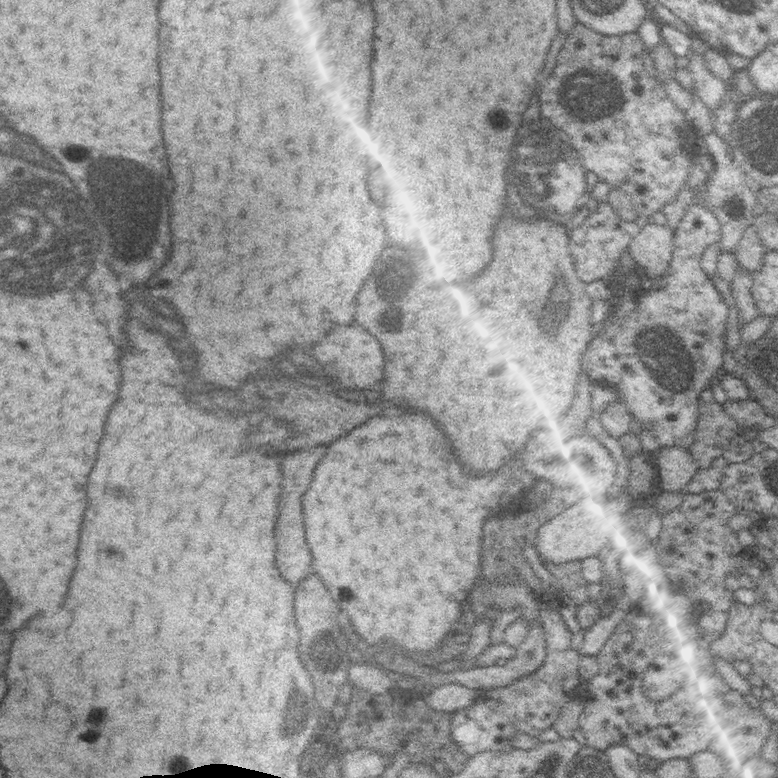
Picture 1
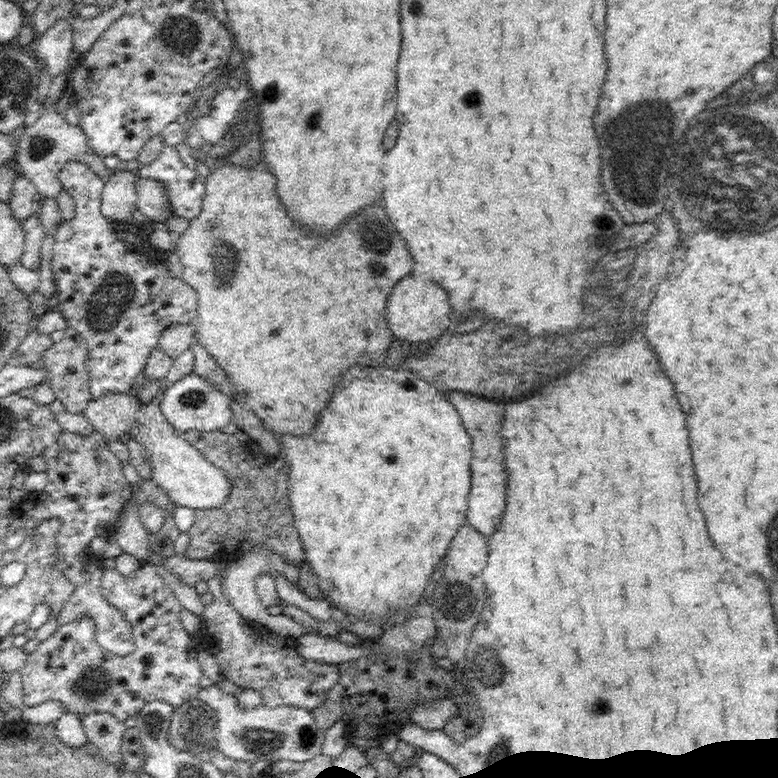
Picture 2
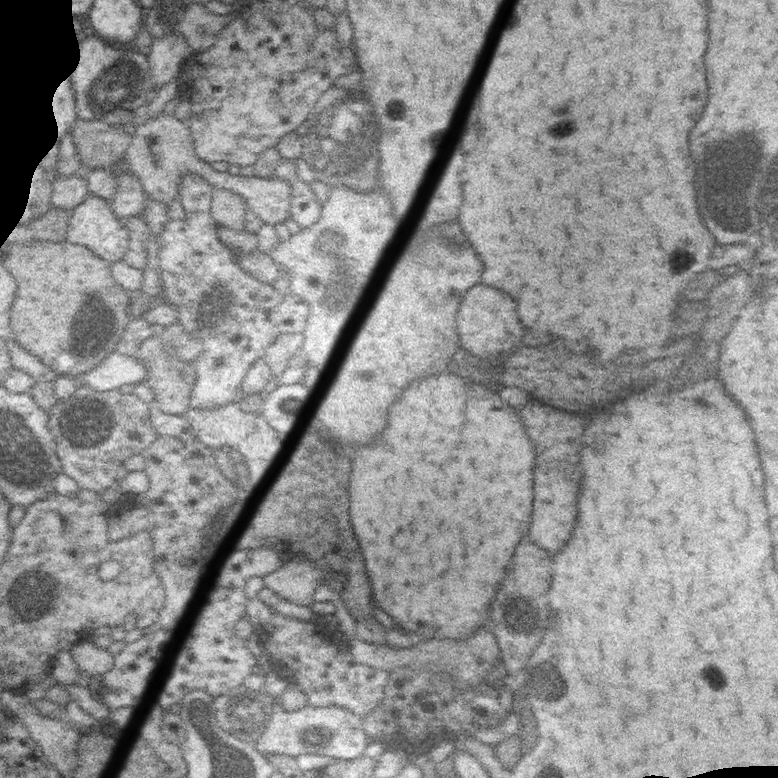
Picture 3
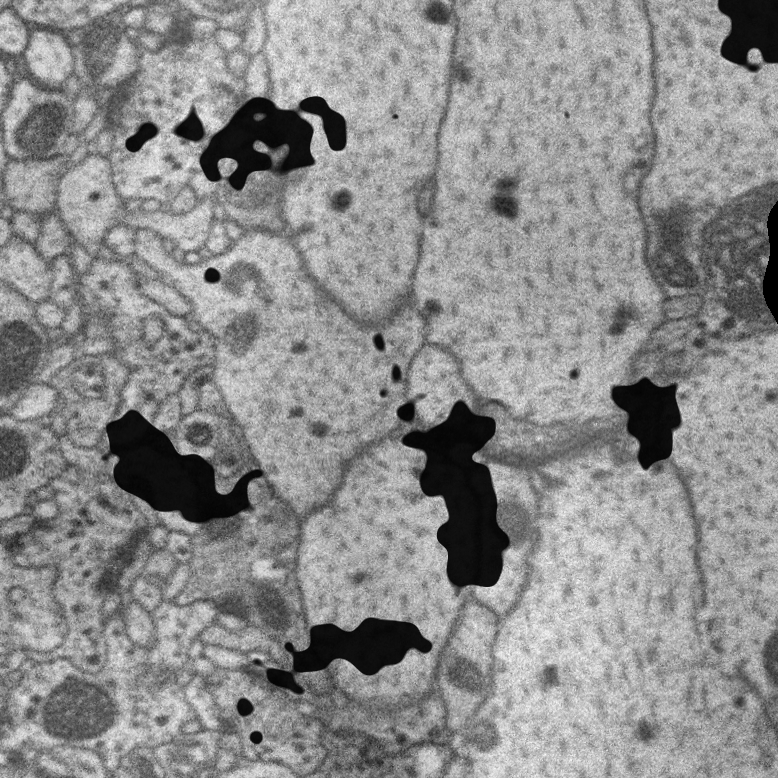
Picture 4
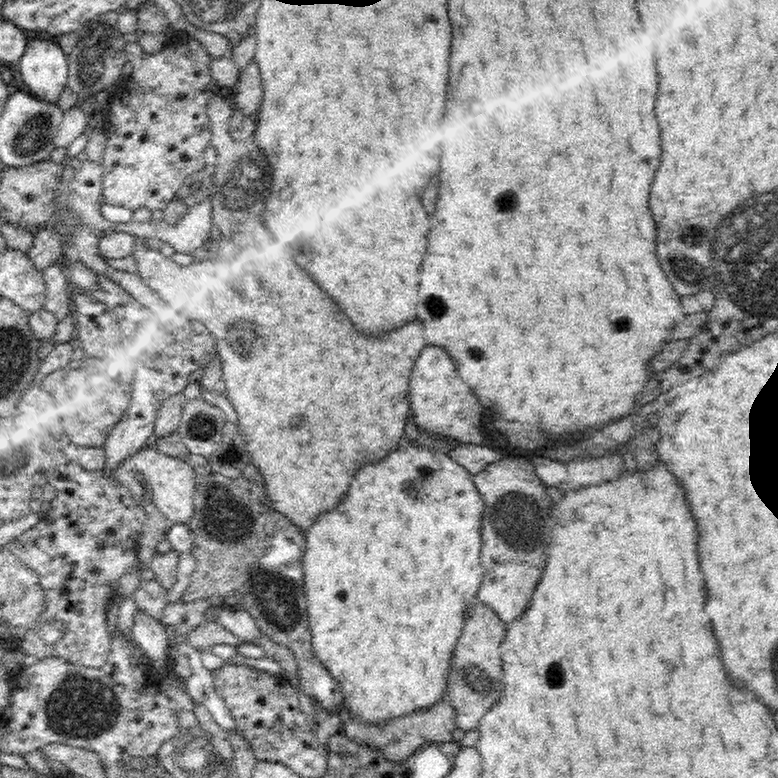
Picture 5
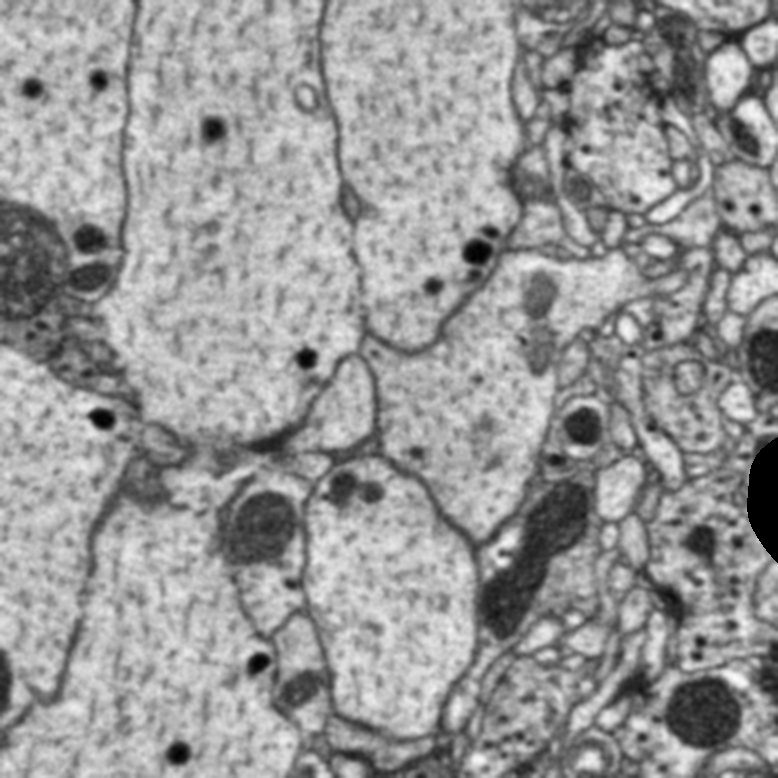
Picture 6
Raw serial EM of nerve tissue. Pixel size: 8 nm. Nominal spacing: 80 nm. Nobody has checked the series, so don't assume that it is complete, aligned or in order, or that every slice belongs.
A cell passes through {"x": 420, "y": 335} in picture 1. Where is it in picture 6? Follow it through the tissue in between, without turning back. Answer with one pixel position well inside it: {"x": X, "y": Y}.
{"x": 468, "y": 417}

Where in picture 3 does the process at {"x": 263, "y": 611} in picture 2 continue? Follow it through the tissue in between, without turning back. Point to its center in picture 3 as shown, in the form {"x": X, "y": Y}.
{"x": 296, "y": 581}

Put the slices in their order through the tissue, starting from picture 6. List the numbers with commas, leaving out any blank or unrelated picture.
6, 5, 4, 3, 2, 1

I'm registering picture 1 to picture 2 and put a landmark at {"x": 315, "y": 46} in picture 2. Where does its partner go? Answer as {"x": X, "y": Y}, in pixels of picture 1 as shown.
{"x": 455, "y": 113}

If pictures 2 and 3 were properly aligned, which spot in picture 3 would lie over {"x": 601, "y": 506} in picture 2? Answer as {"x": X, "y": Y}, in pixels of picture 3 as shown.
{"x": 669, "y": 526}

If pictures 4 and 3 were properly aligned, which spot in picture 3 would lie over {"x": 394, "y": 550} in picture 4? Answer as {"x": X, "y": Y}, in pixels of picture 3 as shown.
{"x": 446, "y": 496}

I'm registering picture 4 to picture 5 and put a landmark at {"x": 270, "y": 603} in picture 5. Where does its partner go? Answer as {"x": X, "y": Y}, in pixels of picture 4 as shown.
{"x": 264, "y": 606}

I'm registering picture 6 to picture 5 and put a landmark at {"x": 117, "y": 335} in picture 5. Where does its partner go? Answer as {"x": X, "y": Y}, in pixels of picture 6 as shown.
{"x": 656, "y": 329}

